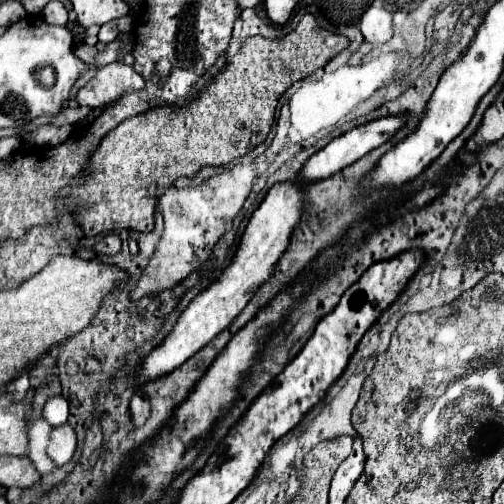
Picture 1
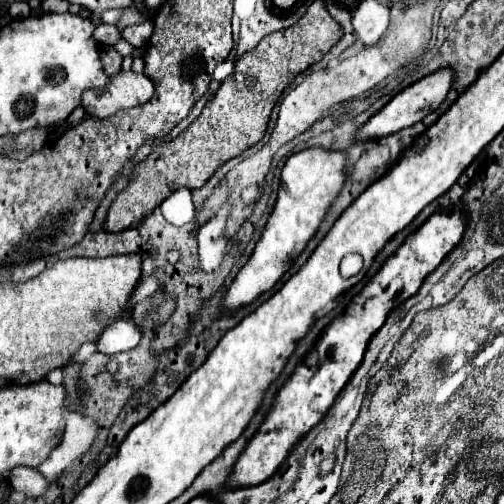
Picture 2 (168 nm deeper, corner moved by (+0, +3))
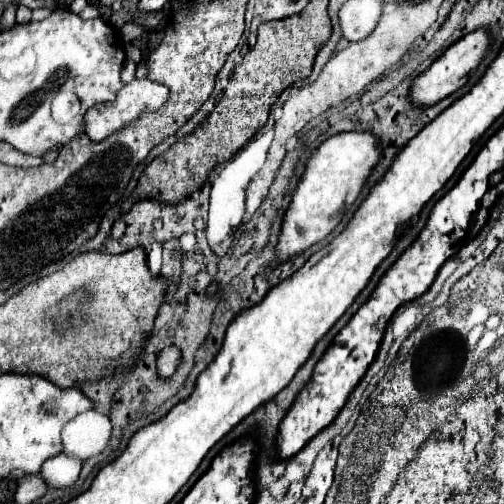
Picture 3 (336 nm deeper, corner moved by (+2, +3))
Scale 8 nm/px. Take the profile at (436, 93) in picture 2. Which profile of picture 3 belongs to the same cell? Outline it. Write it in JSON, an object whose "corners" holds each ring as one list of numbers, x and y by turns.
{"corners":[[477,30,461,40,457,40,455,44,451,44,423,74,419,74,409,88,409,102,413,108,429,108,433,104,437,104,439,100,447,98,449,94,453,94,455,90,459,90,469,76,477,70,479,62,483,60,483,56,489,50,489,34,483,30]]}

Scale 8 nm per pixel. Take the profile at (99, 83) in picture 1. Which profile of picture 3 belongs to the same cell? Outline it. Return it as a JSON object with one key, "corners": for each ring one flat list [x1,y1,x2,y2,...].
{"corners":[[135,78,133,82,125,84,119,92,117,92,117,98,109,104,95,104,93,108,89,108,89,112,85,114,85,134,93,140,93,142,101,142,105,140,107,136,111,136,113,132,117,132,119,128,123,128,127,122,135,120,137,116,141,116,143,112,149,112,149,110,157,110,165,104,165,100,169,98,169,90,163,86,163,84,157,84,149,78]]}

